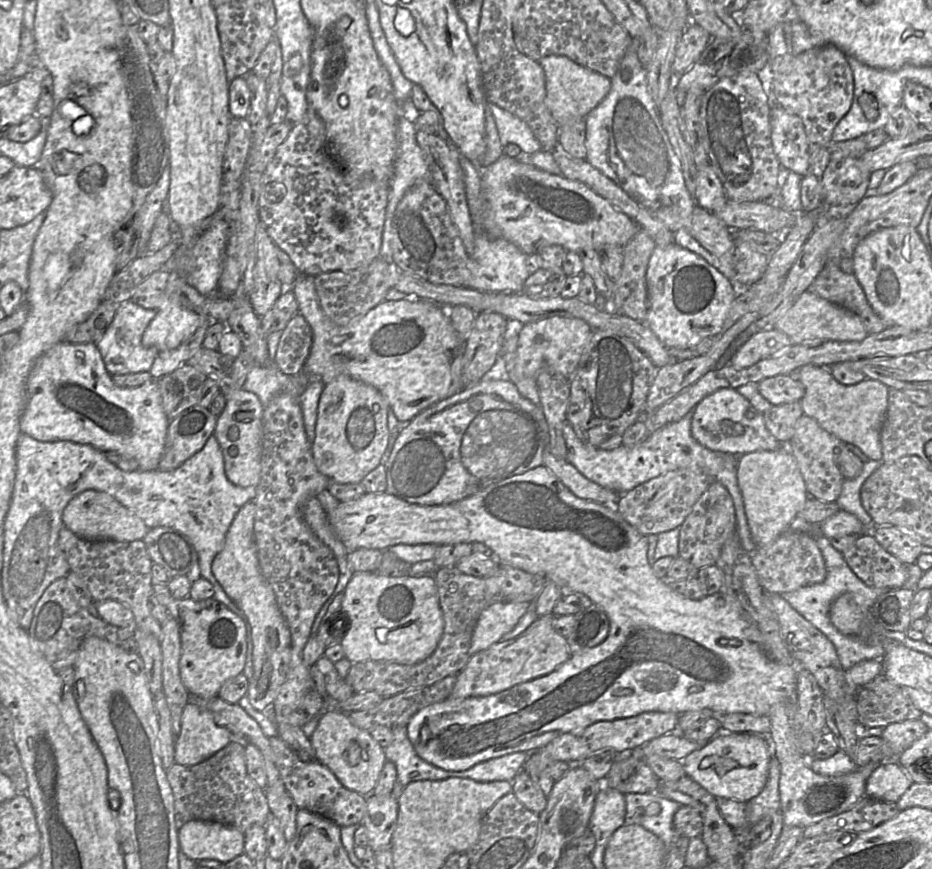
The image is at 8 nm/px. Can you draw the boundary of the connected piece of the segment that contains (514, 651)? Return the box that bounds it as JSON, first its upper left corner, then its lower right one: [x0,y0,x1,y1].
[450,613,571,699]

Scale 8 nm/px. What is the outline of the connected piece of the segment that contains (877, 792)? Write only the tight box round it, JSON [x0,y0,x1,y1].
[865,761,913,803]

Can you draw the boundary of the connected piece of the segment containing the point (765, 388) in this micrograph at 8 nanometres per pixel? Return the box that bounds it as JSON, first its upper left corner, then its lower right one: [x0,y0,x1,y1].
[758,375,805,405]

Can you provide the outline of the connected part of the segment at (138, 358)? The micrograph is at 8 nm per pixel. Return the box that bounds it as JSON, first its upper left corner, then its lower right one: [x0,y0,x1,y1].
[96,300,159,375]

